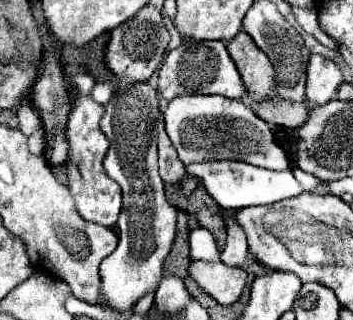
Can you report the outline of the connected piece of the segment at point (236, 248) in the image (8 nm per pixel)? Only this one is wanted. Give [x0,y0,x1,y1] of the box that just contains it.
[221,218,247,266]

